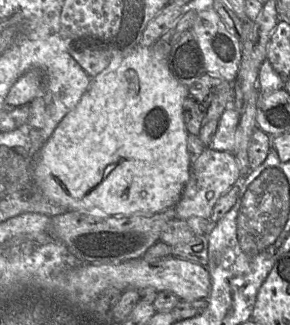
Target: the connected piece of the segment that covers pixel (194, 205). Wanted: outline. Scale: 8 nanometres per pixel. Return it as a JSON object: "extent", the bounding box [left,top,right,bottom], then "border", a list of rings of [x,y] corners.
{"extent":[174,147,240,220],"border":[[[205,147],[199,158],[191,163],[188,181],[174,206],[174,217],[187,220],[191,217],[209,219],[217,200],[240,179],[240,170],[233,153]]]}

